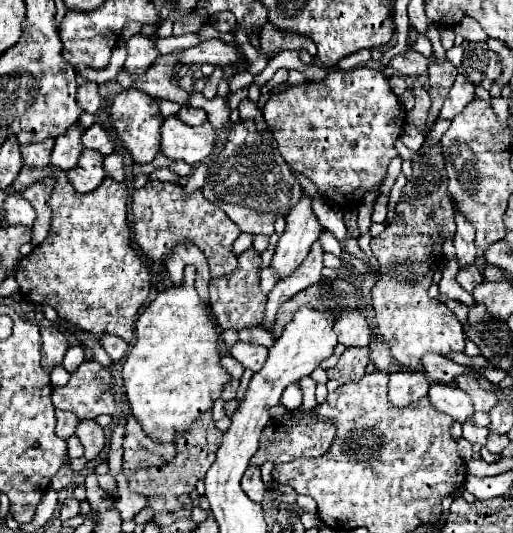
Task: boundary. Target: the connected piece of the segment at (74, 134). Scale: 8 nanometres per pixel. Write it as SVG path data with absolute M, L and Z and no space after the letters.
M75 124L75 128L71 126L63 136L59 136L55 140L55 146L53 146L53 152L51 152L51 166L67 172L77 164L77 158L83 150L81 144L79 144L81 134L83 134L83 128Z

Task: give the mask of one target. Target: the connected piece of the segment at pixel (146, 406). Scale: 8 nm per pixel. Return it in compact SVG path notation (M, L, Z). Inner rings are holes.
M185 268L183 286L161 292L135 324L135 344L123 364L123 384L135 420L153 442L175 442L207 412L229 380L215 352L215 318L195 292L195 268Z

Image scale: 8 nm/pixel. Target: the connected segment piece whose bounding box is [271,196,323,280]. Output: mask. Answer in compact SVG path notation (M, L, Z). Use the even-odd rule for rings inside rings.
M303 196L303 200L299 200L299 204L291 208L285 220L287 228L279 238L271 260L271 268L279 276L279 280L285 280L297 270L297 266L305 260L313 242L319 238L323 230L317 216L311 210L309 196Z

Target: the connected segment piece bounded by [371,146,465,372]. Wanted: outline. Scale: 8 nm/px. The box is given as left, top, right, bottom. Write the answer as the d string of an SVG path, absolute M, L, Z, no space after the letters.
M439 146L421 150L421 154L419 160L413 160L413 176L397 202L397 218L387 224L383 234L371 240L371 250L381 264L379 280L371 290L377 330L389 344L393 358L413 372L423 370L421 358L425 352L449 354L465 348L463 326L455 314L441 300L427 296L431 276L443 260L441 244L455 234L455 220Z

